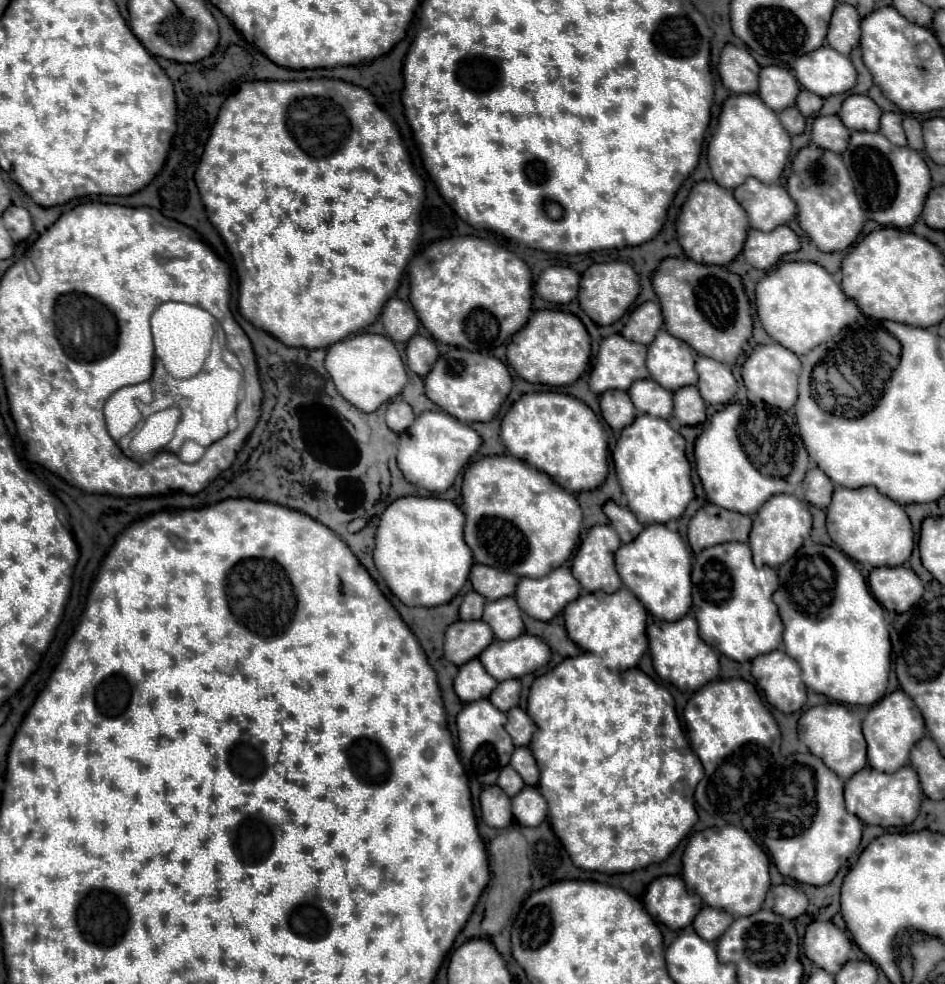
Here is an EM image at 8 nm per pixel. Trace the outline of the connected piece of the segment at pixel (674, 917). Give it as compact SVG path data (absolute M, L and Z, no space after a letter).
M664 875L650 883L644 897L646 911L668 929L680 931L692 925L702 907L702 899L684 887L678 875Z

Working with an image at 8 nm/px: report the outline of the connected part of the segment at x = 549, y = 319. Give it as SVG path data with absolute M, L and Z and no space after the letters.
M542 309L512 337L506 357L514 371L528 383L540 383L548 387L572 385L588 367L590 361L590 335L582 321L564 311Z

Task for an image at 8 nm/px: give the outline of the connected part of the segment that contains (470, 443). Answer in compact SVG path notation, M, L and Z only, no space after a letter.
M424 411L412 427L400 435L398 467L404 477L430 493L444 493L456 481L456 475L468 465L470 457L480 449L482 437L466 423L446 411Z

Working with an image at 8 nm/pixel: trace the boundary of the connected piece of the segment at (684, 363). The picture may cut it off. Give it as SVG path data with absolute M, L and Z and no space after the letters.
M666 329L656 333L654 343L648 345L648 371L650 377L668 391L678 391L686 385L696 385L698 375L694 369L696 353L688 343L672 337Z

